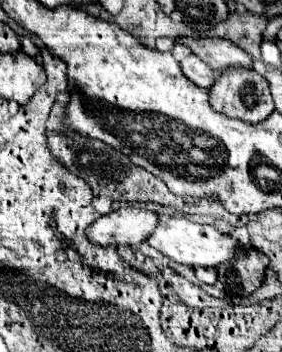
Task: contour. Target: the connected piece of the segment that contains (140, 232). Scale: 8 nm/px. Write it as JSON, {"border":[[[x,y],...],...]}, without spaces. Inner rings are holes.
{"border":[[[124,207],[94,221],[86,233],[96,245],[138,245],[156,229],[158,215],[148,209]]]}

